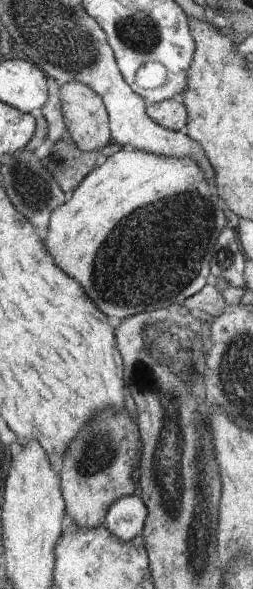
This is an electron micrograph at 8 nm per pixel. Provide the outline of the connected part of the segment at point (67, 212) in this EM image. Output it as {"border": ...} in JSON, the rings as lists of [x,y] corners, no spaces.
{"border":[[[121,147],[111,154],[100,166],[93,168],[85,179],[74,189],[67,201],[51,212],[47,237],[44,239],[48,254],[69,277],[77,280],[95,305],[106,315],[117,317],[120,321],[126,317],[161,307],[171,307],[173,304],[183,304],[195,293],[199,293],[205,285],[211,272],[211,259],[217,239],[226,225],[227,211],[217,207],[219,203],[217,187],[211,186],[204,176],[201,166],[194,162],[191,156],[172,158],[146,152],[139,148]]]}

